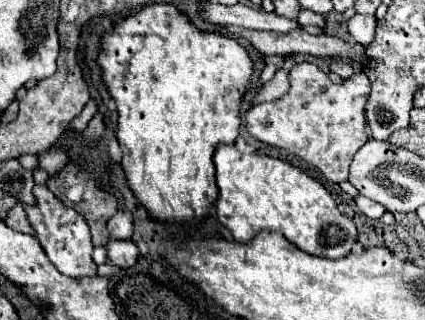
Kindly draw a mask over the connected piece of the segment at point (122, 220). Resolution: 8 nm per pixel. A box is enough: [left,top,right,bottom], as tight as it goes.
[107,212,133,240]

